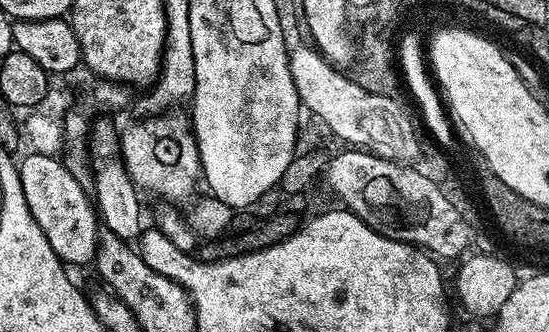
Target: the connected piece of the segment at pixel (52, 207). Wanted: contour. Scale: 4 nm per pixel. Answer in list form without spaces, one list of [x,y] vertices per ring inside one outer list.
[[[28,152],[24,159],[19,159],[22,192],[38,228],[42,228],[46,240],[50,240],[50,248],[54,248],[61,262],[69,267],[88,266],[96,254],[102,226],[89,191],[88,194],[84,191],[85,183],[78,181],[75,173],[71,169],[68,171],[60,160],[50,154],[35,152]]]

